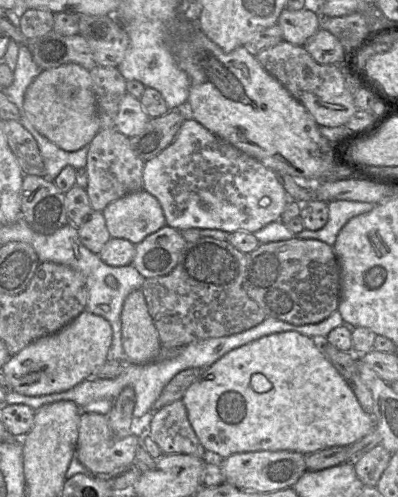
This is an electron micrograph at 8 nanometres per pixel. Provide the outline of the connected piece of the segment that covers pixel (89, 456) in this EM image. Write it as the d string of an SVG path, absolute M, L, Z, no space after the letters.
M82 412L79 422L79 434L76 445L76 457L94 475L109 475L118 468L134 464L137 447L147 433L147 417L140 418L140 423L133 426L133 433L124 438L113 434L106 415Z

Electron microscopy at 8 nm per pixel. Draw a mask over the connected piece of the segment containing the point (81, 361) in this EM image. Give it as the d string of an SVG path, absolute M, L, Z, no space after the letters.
M84 310L65 328L30 343L3 365L1 372L14 391L40 396L67 391L91 377L91 373L109 360L112 328L103 317Z

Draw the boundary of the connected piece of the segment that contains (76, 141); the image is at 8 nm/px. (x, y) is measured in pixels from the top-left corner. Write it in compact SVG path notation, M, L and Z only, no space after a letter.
M75 63L43 70L26 90L24 108L36 130L64 151L89 146L101 129L90 71Z

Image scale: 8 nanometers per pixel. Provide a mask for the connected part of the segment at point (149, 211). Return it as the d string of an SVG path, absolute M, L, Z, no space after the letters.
M144 189L130 193L112 203L103 211L107 229L112 238L127 239L134 245L166 226L166 218L159 201Z

